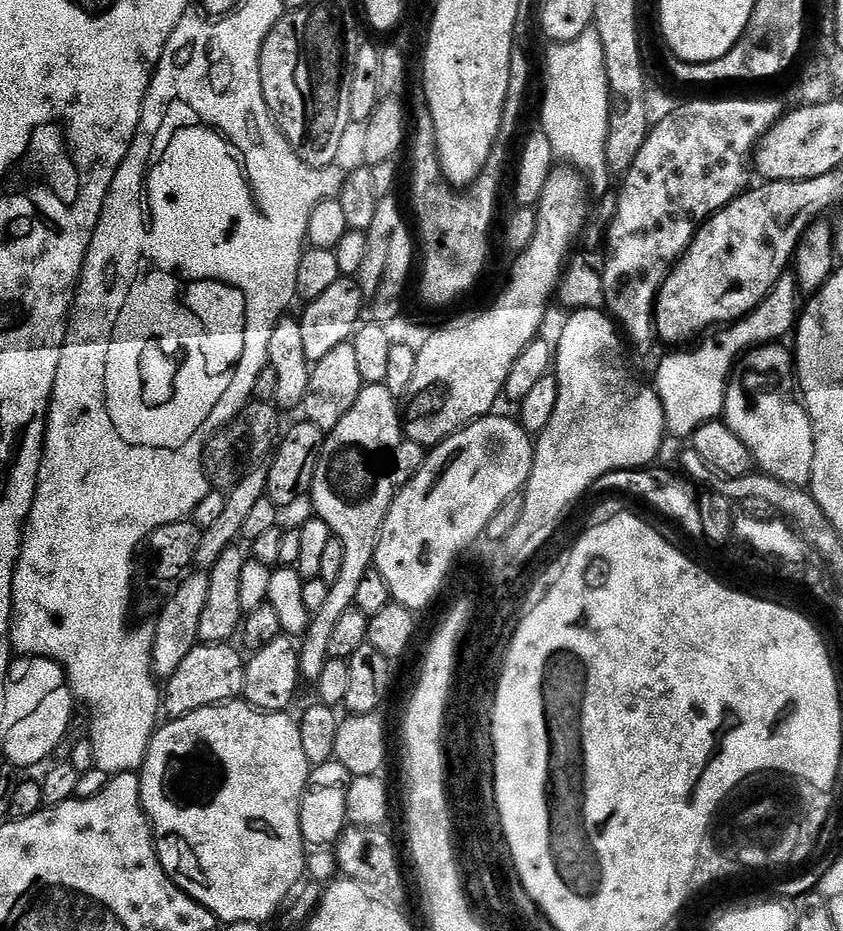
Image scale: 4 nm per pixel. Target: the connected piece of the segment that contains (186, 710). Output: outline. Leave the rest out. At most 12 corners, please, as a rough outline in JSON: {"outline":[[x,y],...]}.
{"outline":[[231,643],[200,644],[167,677],[177,720],[243,697],[246,660]]}

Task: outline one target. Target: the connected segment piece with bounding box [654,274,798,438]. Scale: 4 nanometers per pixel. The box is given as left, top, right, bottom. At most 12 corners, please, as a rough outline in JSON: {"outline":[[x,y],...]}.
{"outline":[[785,274],[701,348],[669,351],[654,387],[669,437],[721,419],[741,357],[798,323]]}

